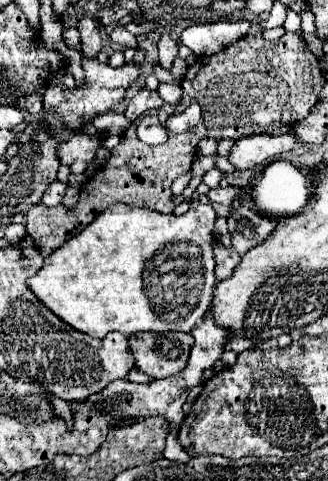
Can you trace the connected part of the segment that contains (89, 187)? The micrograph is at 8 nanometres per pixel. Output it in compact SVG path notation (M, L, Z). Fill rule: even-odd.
M200 121L196 127L188 131L192 139L182 139L180 136L169 133L168 141L158 147L144 147L144 143L138 141L138 137L132 137L132 125L120 137L120 143L112 149L110 161L102 165L80 189L80 199L74 209L66 209L62 205L58 207L44 207L36 205L26 215L26 231L34 241L38 241L38 247L42 247L40 253L48 255L54 249L58 249L64 241L68 241L72 235L78 235L88 223L92 223L106 207L112 203L126 203L134 207L146 207L158 213L172 213L174 203L170 185L176 177L184 175L192 167L196 145L200 139L208 137L208 129L204 129L204 121Z

